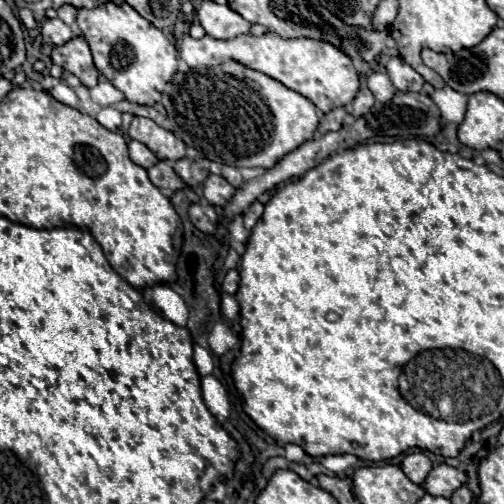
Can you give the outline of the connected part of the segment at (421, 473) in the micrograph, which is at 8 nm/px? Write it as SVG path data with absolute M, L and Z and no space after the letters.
M410 453L404 457L404 461L400 463L400 469L404 471L404 475L416 483L416 485L422 485L426 475L430 473L432 469L432 461L424 455L424 453Z

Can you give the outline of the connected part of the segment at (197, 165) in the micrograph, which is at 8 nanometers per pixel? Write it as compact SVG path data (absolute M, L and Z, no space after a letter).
M178 159L172 163L176 175L190 187L196 187L196 185L202 185L204 179L210 175L210 161L208 159Z

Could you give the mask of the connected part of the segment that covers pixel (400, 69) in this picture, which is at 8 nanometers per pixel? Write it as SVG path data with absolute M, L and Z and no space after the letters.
M392 57L386 65L386 71L400 91L420 91L424 85L424 79L420 73L416 73L408 63L404 63L400 57Z

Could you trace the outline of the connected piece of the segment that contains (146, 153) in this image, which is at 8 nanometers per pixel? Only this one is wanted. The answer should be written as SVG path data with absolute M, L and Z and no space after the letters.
M130 141L130 143L128 143L128 151L130 151L130 159L132 159L136 165L144 167L144 169L152 167L154 163L158 163L156 155L154 155L144 143L140 143L140 141Z

